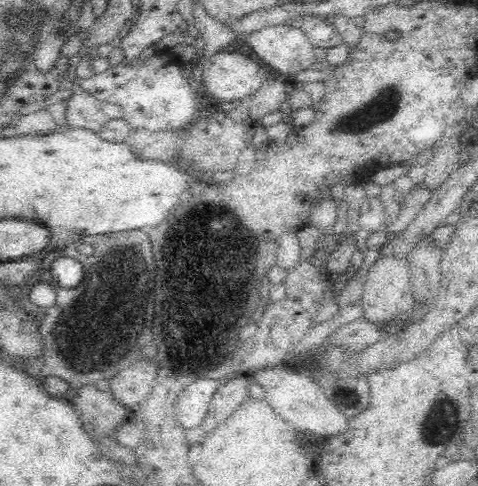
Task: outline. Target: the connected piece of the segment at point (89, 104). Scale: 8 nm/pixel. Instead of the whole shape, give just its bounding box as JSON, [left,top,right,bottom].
[66,90,108,133]

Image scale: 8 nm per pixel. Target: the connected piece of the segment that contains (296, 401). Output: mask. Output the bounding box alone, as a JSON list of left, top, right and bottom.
[249,365,348,436]

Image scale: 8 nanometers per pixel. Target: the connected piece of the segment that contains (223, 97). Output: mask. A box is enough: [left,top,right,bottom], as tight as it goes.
[203,51,270,102]

